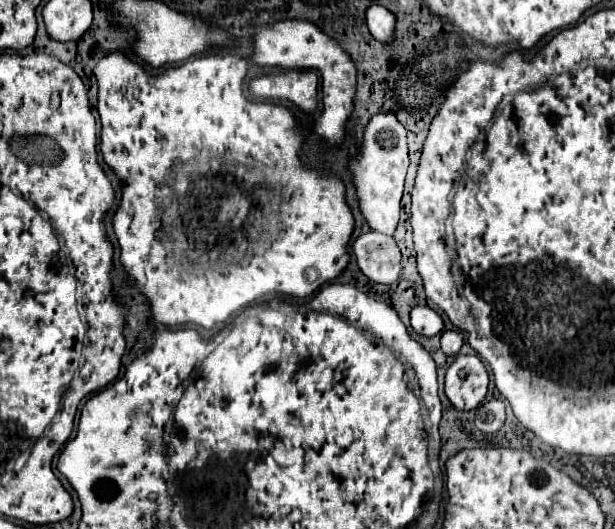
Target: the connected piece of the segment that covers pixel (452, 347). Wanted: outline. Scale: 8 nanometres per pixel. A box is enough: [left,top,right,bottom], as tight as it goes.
[441,330,463,356]

